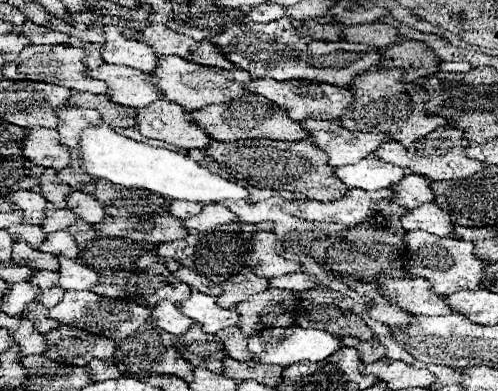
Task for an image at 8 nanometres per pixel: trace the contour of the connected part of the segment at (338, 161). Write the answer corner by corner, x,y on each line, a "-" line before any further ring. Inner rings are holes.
306,119
300,125
308,131
310,143
326,153
330,167
352,165
364,157
370,157
370,153
386,141
384,133
348,131
336,121

